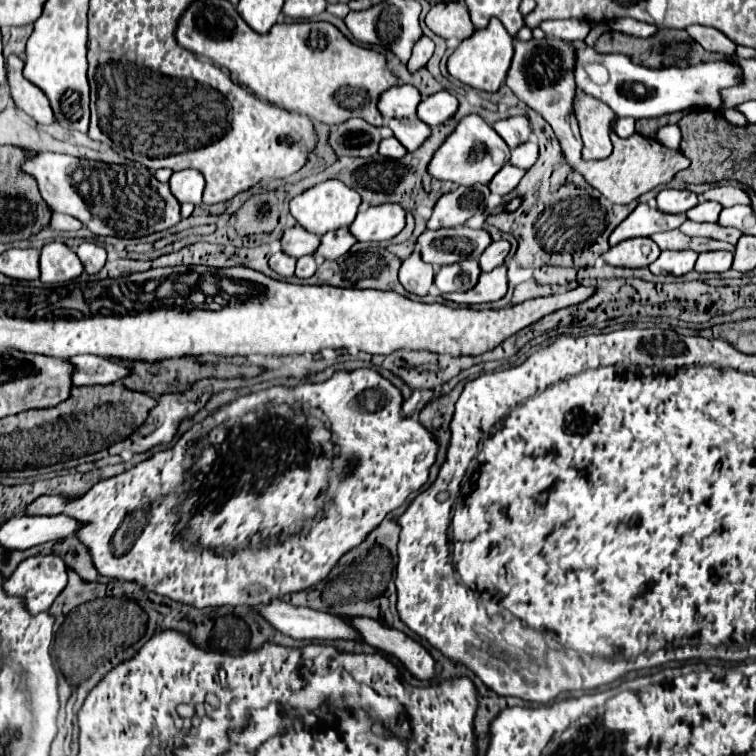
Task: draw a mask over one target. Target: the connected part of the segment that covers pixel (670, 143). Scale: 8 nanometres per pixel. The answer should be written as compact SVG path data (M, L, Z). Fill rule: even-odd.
M665 126L661 128L659 132L659 142L663 142L667 148L679 148L679 142L681 142L681 132L677 126Z

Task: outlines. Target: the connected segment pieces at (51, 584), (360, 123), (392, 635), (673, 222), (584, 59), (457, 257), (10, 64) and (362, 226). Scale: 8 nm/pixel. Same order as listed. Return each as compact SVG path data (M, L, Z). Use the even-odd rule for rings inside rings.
M55 554L23 560L17 570L3 582L5 594L21 596L29 614L49 610L65 586L67 566Z
M349 118L329 130L329 146L341 156L373 156L383 138L391 138L393 132L387 126L371 126L361 118Z
M353 618L351 622L357 628L361 628L367 644L401 660L401 664L415 678L419 678L419 680L433 680L435 678L435 660L421 644L417 644L409 636L405 636L403 632L393 630L373 618Z
M639 204L631 216L627 216L609 236L609 244L615 246L627 238L635 236L653 236L657 232L667 232L679 228L687 220L685 214L665 214L647 204Z
M575 40L575 42L569 42L569 44L575 48L575 68L573 68L575 84L583 92L587 92L587 94L599 98L601 102L605 102L617 116L629 116L631 106L635 106L635 102L637 102L637 106L649 106L649 112L651 112L651 108L659 108L659 114L651 114L651 116L661 116L661 114L667 114L667 112L679 112L679 110L685 110L685 108L721 110L721 88L735 86L735 84L739 84L739 80L743 80L743 74L739 72L737 64L705 62L705 64L691 66L691 68L651 70L651 68L645 68L645 66L631 64L631 60L627 60L627 56L623 56L623 54L599 54L591 46L587 46L583 40Z
M467 226L425 230L417 236L421 260L431 266L447 266L461 260L477 260L491 244L491 236L485 230L471 230Z
M17 56L7 58L7 78L9 92L19 110L29 114L39 124L53 124L55 116L49 106L47 96L29 80L23 78L23 60Z
M379 204L361 210L349 226L359 242L389 240L405 228L405 210L399 204Z

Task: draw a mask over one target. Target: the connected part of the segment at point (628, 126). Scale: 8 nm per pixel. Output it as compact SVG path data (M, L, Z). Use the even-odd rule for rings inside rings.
M617 118L615 134L619 138L629 138L631 134L635 134L635 120L633 118Z

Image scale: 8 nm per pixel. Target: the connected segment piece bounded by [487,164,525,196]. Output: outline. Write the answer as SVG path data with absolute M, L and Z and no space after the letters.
M507 164L503 170L499 170L499 172L493 176L493 180L491 180L487 186L489 186L489 190L491 190L493 194L503 196L503 194L511 192L511 190L519 184L519 180L523 178L523 172L525 172L525 170L521 170L521 168L511 168L511 164Z

